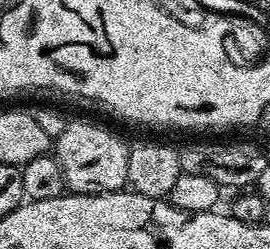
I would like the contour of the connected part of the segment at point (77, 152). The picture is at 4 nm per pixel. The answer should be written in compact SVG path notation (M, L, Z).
M68 120L66 130L54 140L54 155L64 175L64 187L69 193L106 194L121 191L128 182L127 144L116 132L95 124L92 120Z

